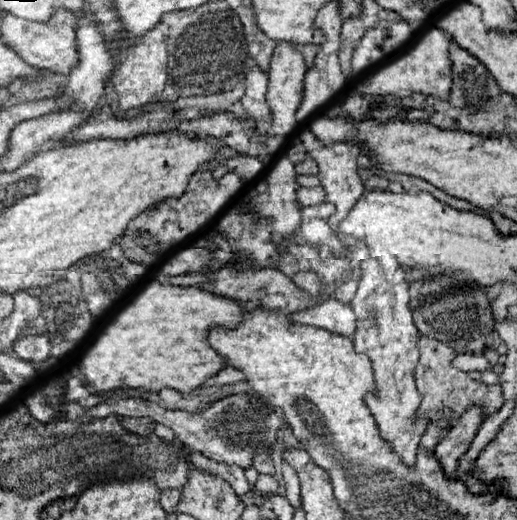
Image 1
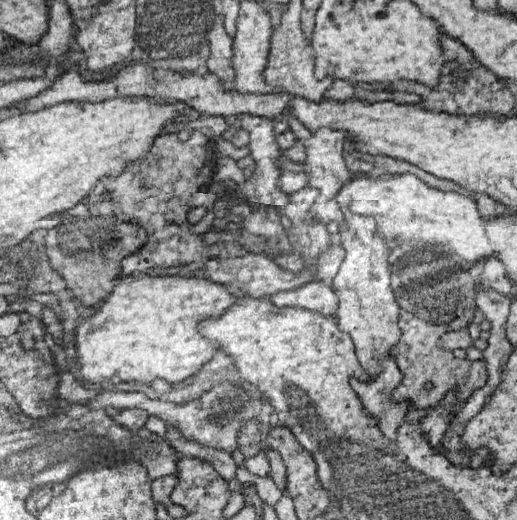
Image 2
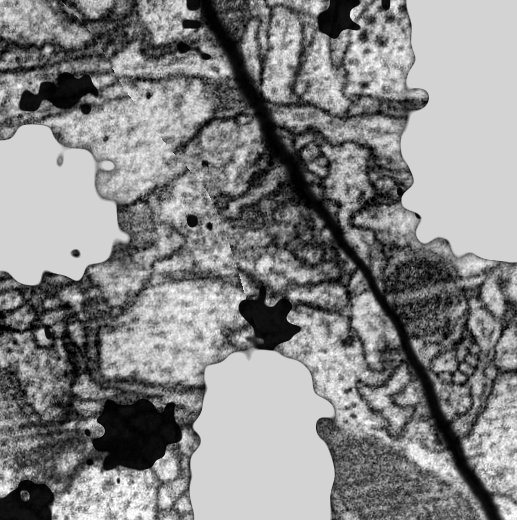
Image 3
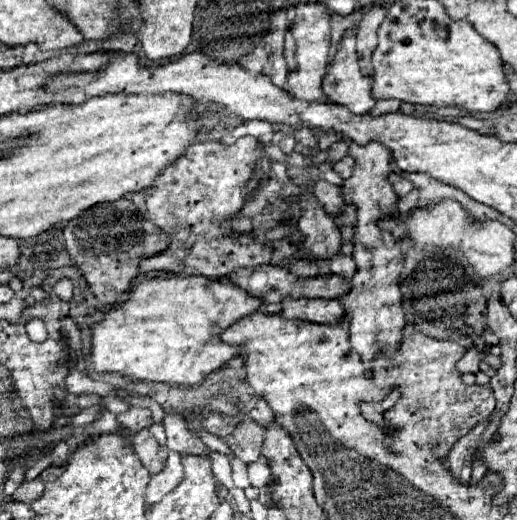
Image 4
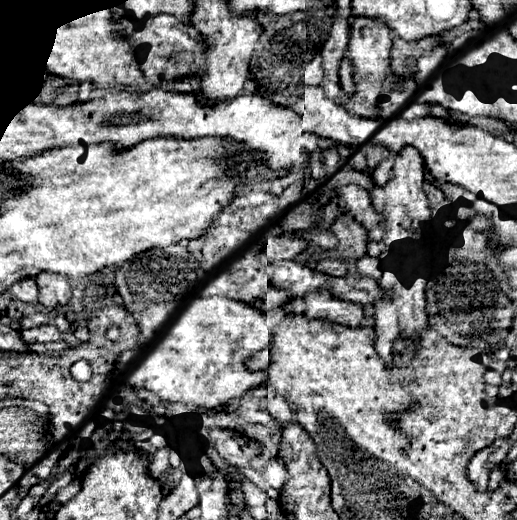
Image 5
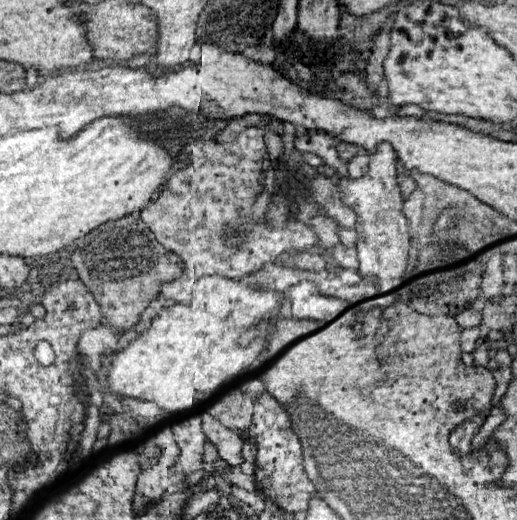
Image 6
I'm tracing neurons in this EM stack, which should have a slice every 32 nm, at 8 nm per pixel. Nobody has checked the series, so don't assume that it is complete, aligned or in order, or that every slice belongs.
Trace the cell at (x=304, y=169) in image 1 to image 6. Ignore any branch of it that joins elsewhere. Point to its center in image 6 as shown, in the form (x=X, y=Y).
(x=359, y=167)

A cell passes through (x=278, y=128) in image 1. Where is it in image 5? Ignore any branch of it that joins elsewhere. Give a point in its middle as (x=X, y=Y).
(x=370, y=37)

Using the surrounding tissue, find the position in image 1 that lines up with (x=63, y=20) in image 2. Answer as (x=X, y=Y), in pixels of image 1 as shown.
(x=96, y=54)

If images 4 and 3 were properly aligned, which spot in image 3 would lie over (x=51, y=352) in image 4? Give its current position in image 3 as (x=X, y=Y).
(x=59, y=360)

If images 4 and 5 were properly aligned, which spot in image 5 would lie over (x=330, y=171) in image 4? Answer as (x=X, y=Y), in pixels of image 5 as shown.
(x=365, y=175)

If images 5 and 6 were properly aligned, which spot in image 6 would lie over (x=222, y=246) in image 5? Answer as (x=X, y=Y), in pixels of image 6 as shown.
(x=173, y=214)

